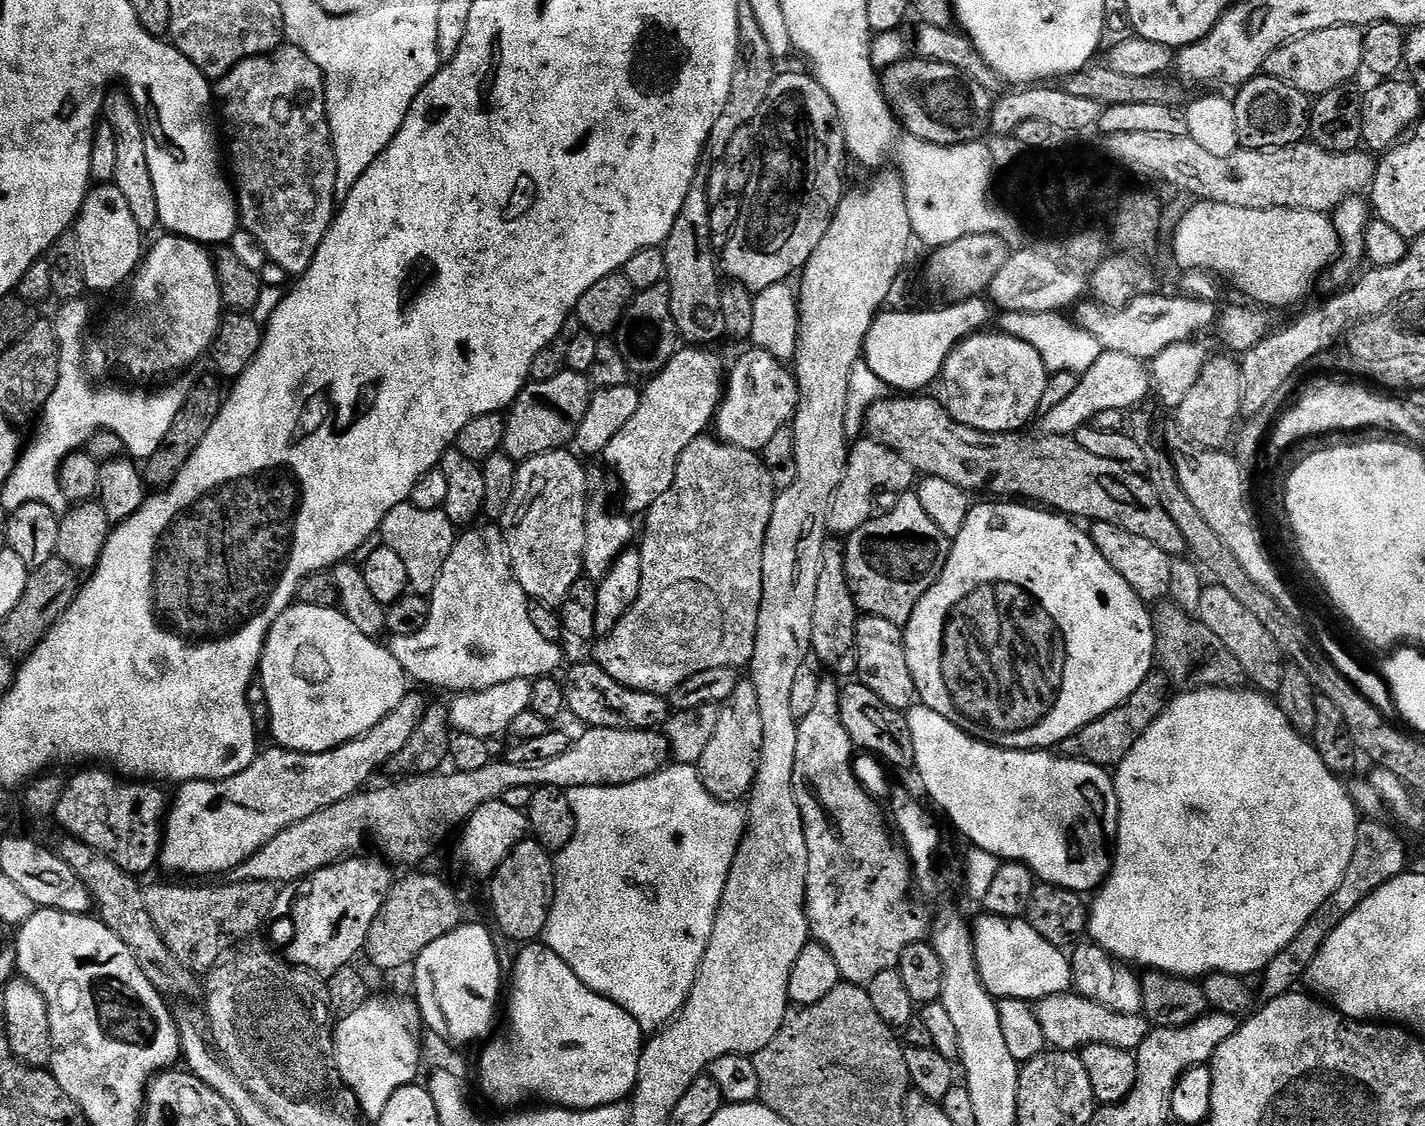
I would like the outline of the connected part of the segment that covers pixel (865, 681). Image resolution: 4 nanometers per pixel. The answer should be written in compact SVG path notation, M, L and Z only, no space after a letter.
M860 614L856 617L854 630L856 643L855 679L866 690L878 694L886 706L894 706L894 710L907 713L917 703L916 683L910 674L910 662L906 662L906 646L904 645L904 629L894 622L886 622L886 618Z

